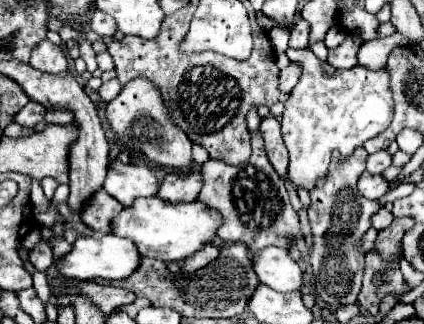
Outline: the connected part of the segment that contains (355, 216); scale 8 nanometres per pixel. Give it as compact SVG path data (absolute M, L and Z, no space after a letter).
M357 148L357 152L345 164L337 164L333 160L329 176L321 180L321 184L317 184L317 188L311 192L309 222L313 232L313 246L309 250L309 266L313 270L317 296L331 306L357 302L365 268L361 236L369 230L371 216L381 208L378 200L357 196L357 178L365 170L365 160L365 148Z

